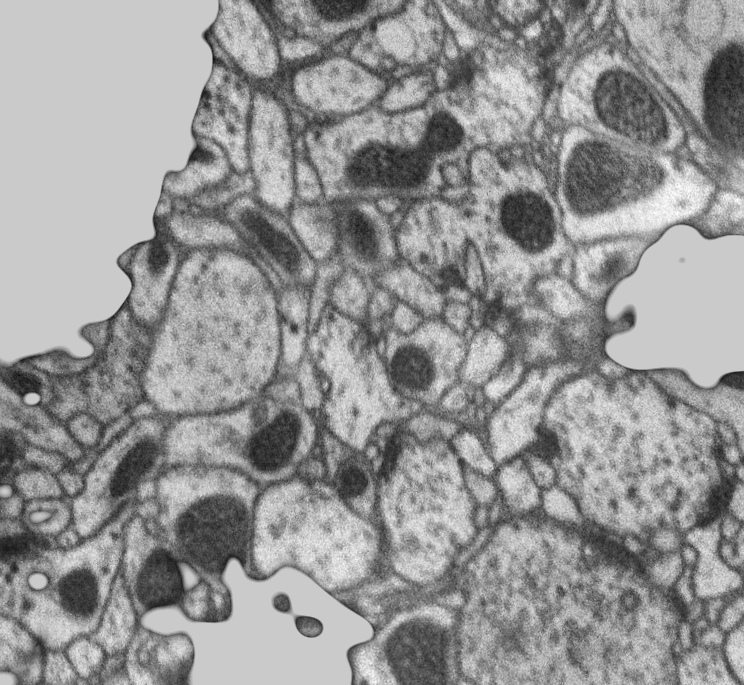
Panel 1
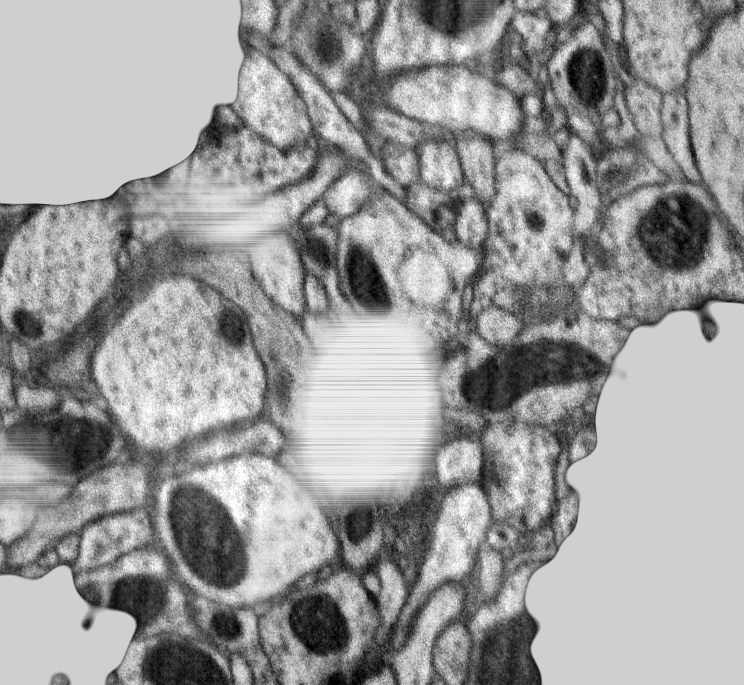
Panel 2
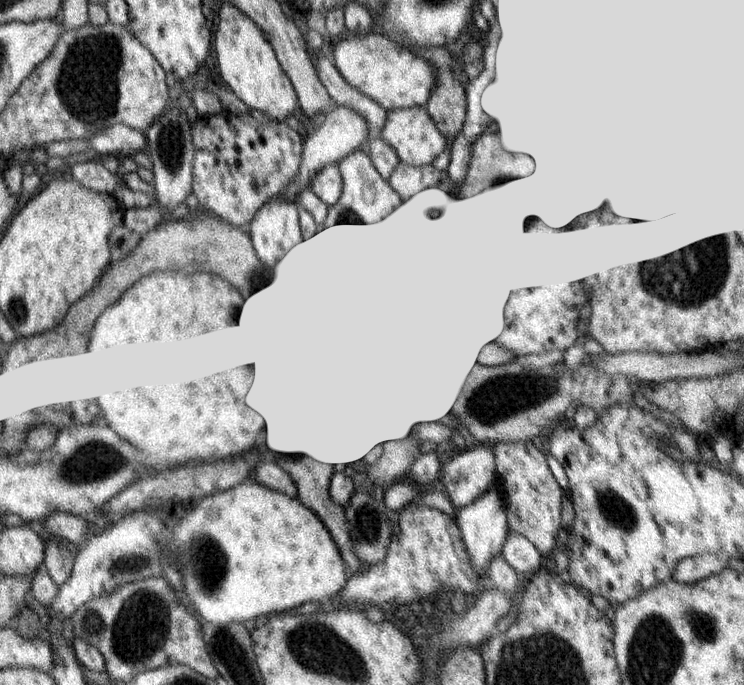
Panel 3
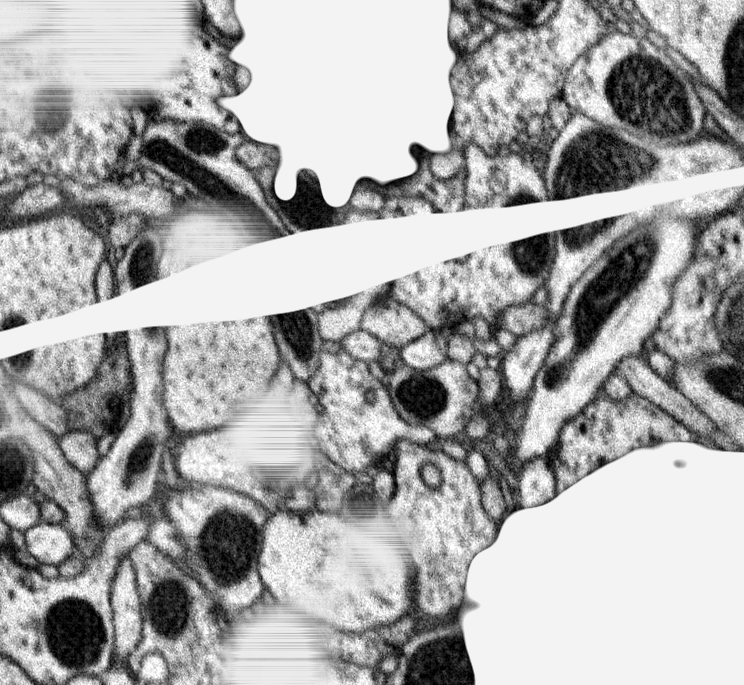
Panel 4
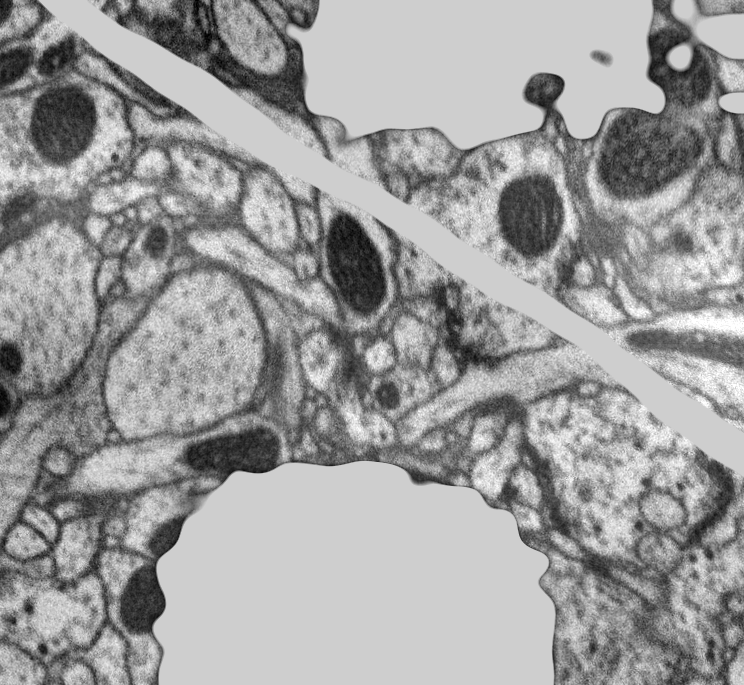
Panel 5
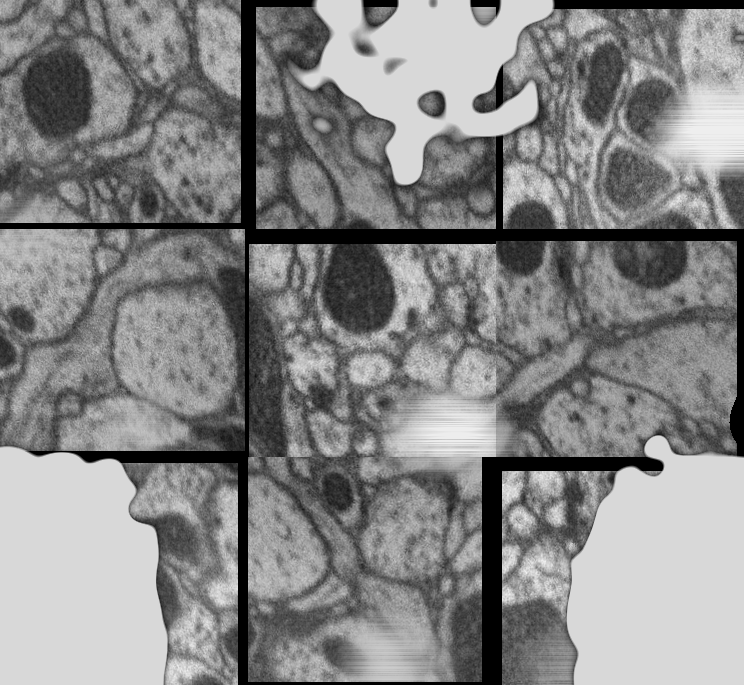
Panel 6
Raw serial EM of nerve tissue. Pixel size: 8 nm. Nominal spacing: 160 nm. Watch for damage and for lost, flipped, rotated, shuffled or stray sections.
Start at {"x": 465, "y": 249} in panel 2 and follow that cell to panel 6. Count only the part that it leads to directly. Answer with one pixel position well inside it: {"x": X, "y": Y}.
{"x": 375, "y": 291}

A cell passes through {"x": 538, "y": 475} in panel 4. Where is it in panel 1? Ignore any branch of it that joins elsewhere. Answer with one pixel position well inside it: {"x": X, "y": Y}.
{"x": 522, "y": 496}

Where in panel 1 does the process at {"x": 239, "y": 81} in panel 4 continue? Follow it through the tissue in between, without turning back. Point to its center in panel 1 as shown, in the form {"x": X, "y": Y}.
{"x": 272, "y": 154}

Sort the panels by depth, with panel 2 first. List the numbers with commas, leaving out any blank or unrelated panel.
2, 3, 6, 5, 1, 4

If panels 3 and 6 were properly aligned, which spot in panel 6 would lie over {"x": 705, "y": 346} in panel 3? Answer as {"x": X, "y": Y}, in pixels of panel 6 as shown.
{"x": 676, "y": 326}

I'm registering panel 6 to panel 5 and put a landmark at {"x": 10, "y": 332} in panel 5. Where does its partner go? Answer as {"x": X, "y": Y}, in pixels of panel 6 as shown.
{"x": 15, "y": 297}

